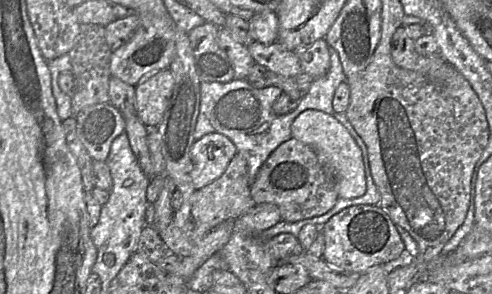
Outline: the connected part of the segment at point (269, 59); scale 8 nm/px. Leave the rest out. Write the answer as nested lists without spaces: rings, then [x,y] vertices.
[[[252,41],[247,45],[254,61],[285,77],[295,78],[302,73],[300,60],[294,51],[286,50],[277,42],[263,44]]]

